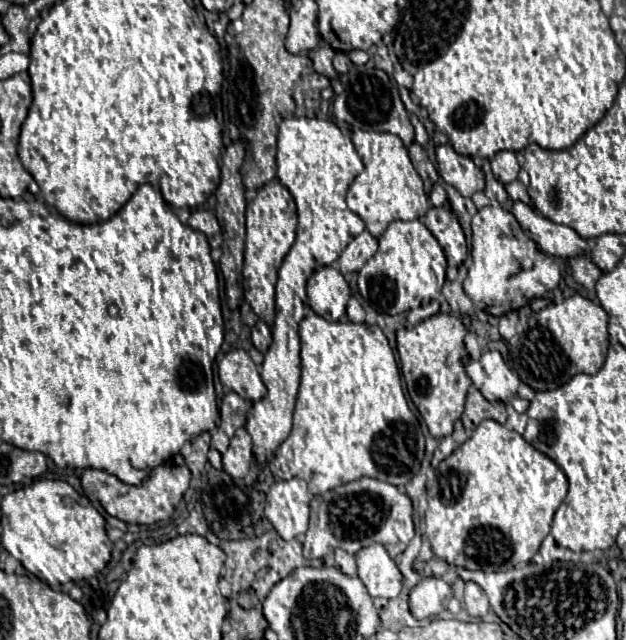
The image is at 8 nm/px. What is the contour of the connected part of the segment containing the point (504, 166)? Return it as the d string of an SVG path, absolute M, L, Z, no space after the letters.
M500 150L494 158L492 158L492 172L494 172L494 178L502 184L508 184L512 180L516 180L518 176L518 160L516 160L516 154L514 152L508 152L508 150Z

